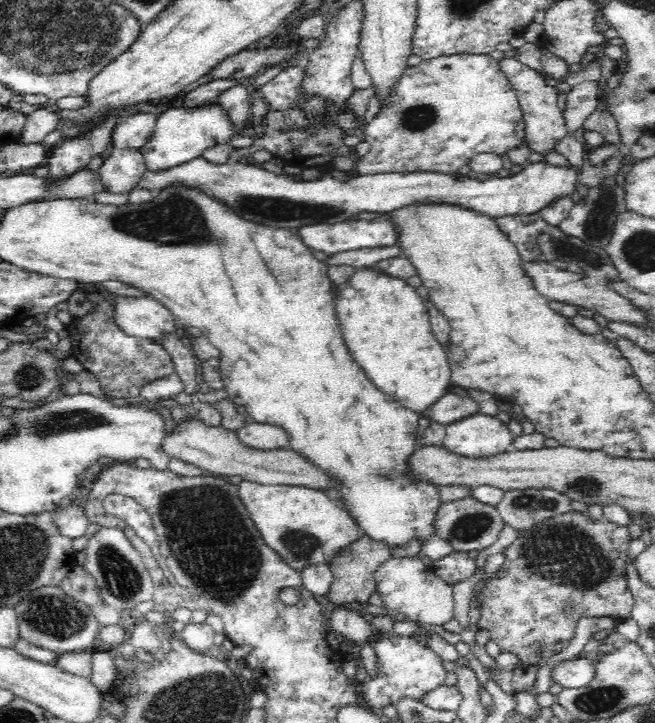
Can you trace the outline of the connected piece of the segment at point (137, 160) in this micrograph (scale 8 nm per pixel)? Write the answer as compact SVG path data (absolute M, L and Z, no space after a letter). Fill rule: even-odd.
M114 146L99 169L110 192L129 192L147 168L142 149Z

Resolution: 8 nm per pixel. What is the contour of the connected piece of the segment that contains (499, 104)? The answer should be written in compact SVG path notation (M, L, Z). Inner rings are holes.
M488 54L486 55L454 55L440 56L432 59L422 59L418 64L408 65L402 69L402 72L395 78L390 85L387 95L380 100L380 110L372 116L370 122L360 121L357 125L365 138L365 142L369 142L371 146L370 152L362 158L355 158L355 167L353 173L360 175L373 175L374 173L387 172L435 172L436 174L453 174L457 173L473 156L480 153L486 154L506 154L514 148L522 148L526 146L526 123L524 115L517 99L517 94L509 85L508 79L503 75L498 63Z

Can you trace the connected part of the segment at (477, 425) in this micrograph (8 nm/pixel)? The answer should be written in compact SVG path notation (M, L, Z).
M474 413L445 426L443 447L464 458L484 458L507 450L512 442L502 421L484 413Z

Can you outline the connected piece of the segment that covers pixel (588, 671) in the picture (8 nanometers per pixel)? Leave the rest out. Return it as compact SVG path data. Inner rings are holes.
M586 657L561 660L550 668L550 681L564 689L578 689L588 685L594 678L594 665Z

